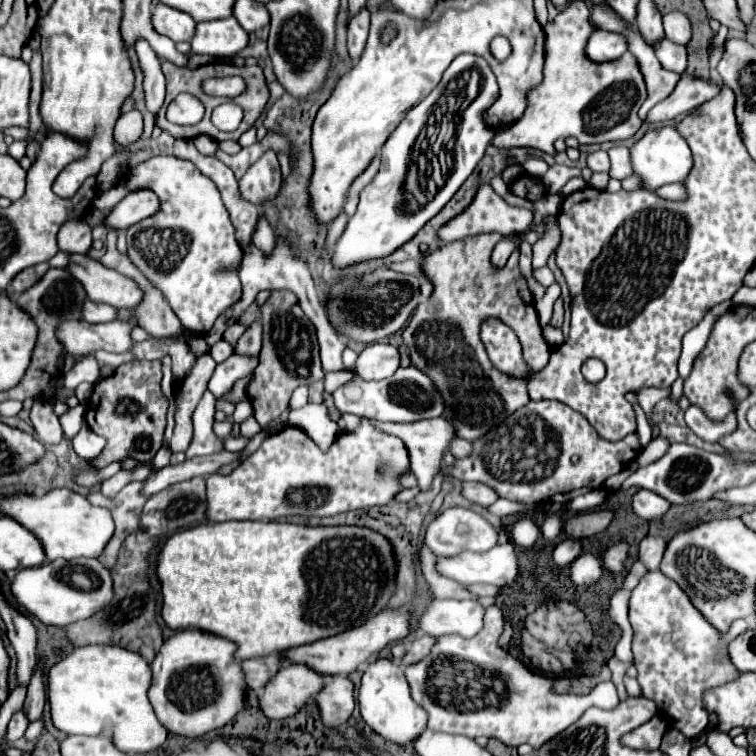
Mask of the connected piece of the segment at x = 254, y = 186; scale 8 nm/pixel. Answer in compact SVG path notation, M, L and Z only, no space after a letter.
M266 151L238 181L240 197L254 205L272 201L280 189L280 165L274 151Z

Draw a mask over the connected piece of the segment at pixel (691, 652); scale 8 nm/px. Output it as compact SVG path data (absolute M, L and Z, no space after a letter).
M648 571L632 589L628 615L634 629L632 651L642 697L652 699L658 713L666 713L670 727L678 729L688 739L696 739L708 727L708 711L702 705L706 689L724 685L738 677L736 667L728 659L726 647L734 637L748 629L746 619L734 621L730 631L720 635L690 603L678 583L664 577L660 571Z

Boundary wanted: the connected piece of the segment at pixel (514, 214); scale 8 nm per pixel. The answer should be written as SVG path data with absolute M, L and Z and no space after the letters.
M482 183L472 199L472 203L458 213L456 217L452 217L446 225L442 225L438 229L438 239L442 243L454 241L454 239L462 239L466 235L480 235L480 233L502 233L502 235L512 235L518 231L524 231L530 227L530 209L524 207L516 207L516 205L508 205L498 193L494 193L494 189L488 183Z

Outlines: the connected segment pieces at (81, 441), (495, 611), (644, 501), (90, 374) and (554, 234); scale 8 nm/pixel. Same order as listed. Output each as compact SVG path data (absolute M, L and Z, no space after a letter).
M84 423L82 429L78 431L78 435L72 441L74 451L78 453L80 459L84 461L92 461L94 457L98 457L98 453L102 453L106 441L102 441L102 437L98 437L96 433L90 431L90 427Z
M496 605L486 609L484 627L470 639L458 635L442 635L434 649L422 661L406 667L406 681L412 689L414 701L422 705L430 719L428 729L466 735L470 739L484 735L496 737L504 745L528 743L534 747L562 733L562 729L576 723L588 707L614 709L618 695L558 695L552 691L552 679L532 673L518 659L510 657L498 645L504 617Z
M640 489L632 495L634 513L646 521L660 519L668 511L668 507L670 507L670 503L666 499L662 499L660 495L656 495L654 491L648 491L648 489Z
M90 353L90 355L82 357L82 361L78 361L78 363L74 365L74 369L66 375L64 391L70 395L70 393L74 393L74 389L76 389L80 383L84 383L84 381L96 383L98 375L100 375L100 365L98 365L94 353Z
M546 215L542 219L544 225L544 235L534 243L534 259L532 259L532 269L538 269L548 263L548 257L556 253L560 245L560 227L556 221L556 215Z

